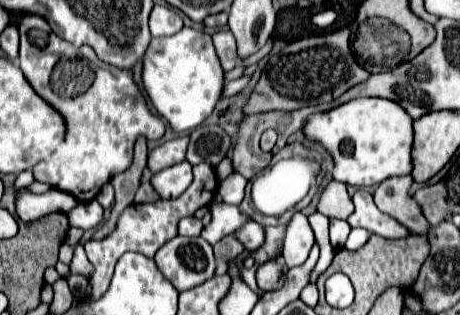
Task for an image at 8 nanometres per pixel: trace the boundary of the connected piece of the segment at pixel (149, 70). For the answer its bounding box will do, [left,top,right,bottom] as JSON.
[141,27,223,133]

